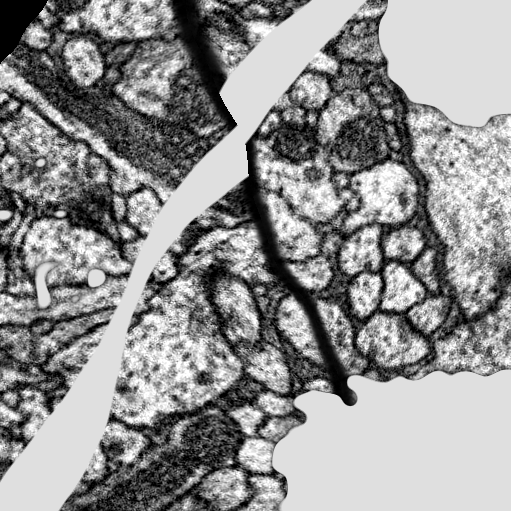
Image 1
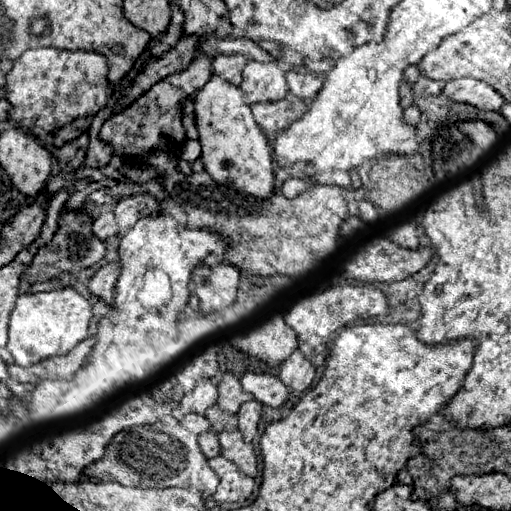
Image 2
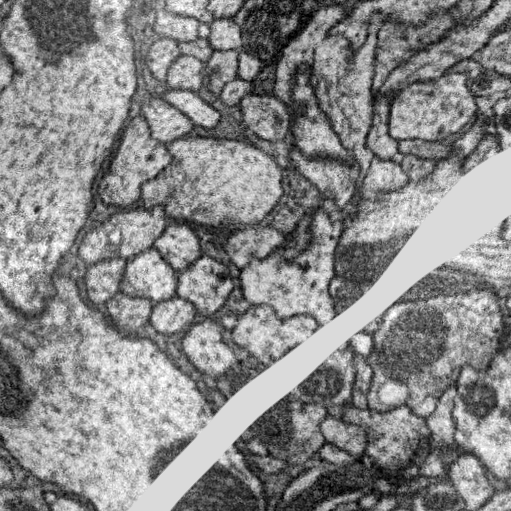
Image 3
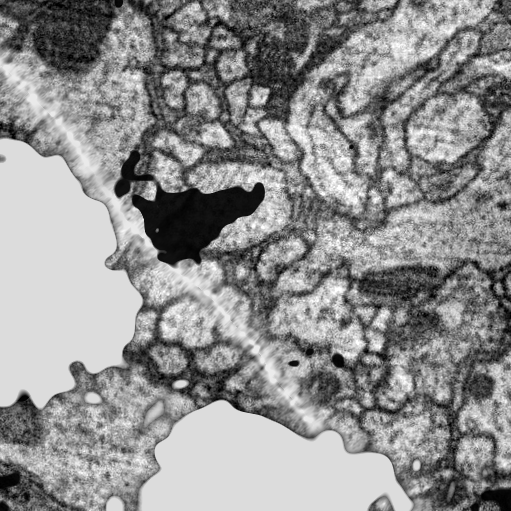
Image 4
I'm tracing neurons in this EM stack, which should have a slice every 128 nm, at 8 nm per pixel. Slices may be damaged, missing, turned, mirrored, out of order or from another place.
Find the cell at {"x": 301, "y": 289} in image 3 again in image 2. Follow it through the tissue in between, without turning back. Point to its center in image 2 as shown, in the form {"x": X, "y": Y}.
{"x": 235, "y": 152}

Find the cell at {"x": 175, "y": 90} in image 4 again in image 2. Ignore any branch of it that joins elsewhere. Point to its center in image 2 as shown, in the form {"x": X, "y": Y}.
{"x": 249, "y": 417}

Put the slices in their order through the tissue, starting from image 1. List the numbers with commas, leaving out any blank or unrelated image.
1, 3, 4, 2

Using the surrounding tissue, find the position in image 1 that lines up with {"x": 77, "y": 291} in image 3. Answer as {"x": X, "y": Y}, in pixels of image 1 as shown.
{"x": 453, "y": 309}

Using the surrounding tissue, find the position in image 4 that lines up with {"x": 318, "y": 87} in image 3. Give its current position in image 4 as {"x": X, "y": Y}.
{"x": 328, "y": 109}

